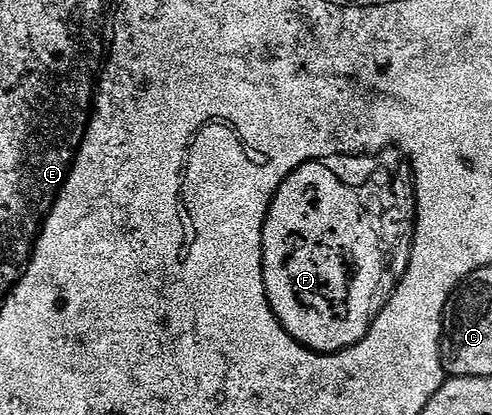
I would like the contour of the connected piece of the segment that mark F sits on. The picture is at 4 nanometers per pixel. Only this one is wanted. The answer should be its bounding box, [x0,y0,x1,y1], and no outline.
[262,152,416,354]

